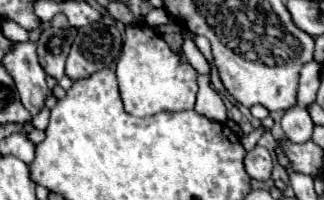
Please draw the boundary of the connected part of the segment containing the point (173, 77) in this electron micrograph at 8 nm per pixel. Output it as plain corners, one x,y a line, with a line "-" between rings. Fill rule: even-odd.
146,23
126,27
124,49
116,63
116,77
124,109
136,117
150,117
160,111
194,109
198,93
194,67
190,63
184,63

